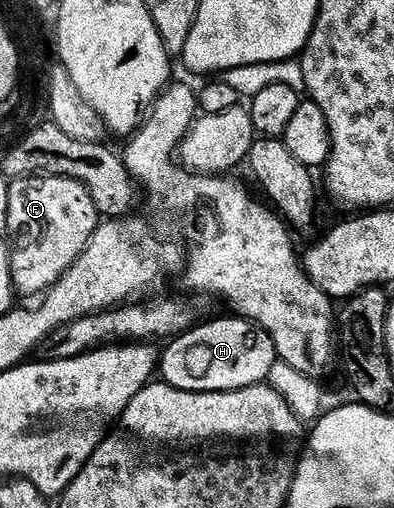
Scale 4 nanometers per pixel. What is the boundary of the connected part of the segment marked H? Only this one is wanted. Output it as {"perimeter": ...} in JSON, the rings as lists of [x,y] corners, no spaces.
{"perimeter":[[[234,314],[226,315],[220,320],[204,319],[195,327],[180,332],[179,335],[170,337],[166,341],[167,349],[161,352],[157,360],[158,371],[160,373],[163,371],[161,379],[164,384],[172,384],[190,392],[224,392],[230,388],[240,388],[266,381],[269,366],[273,366],[273,362],[277,359],[269,334],[249,320]]]}

